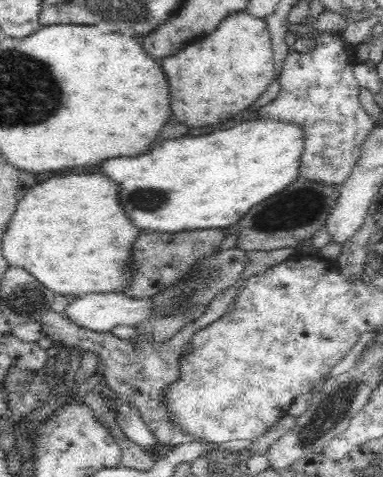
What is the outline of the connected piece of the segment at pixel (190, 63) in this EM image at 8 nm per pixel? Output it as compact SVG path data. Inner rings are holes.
M246 11L236 12L224 18L214 32L201 38L200 42L184 48L176 56L164 58L160 64L170 84L172 116L176 118L178 124L186 124L194 128L214 126L234 118L238 112L254 104L256 98L276 79L270 33L264 19L248 14Z

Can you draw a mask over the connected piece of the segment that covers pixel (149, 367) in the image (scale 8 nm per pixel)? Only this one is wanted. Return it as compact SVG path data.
M279 248L271 251L248 251L247 256L248 266L244 268L244 272L240 274L240 280L234 286L230 286L217 294L216 298L210 302L206 312L188 326L184 326L176 336L172 336L168 342L164 344L153 344L153 342L142 342L135 346L130 340L121 340L112 334L112 332L96 333L80 326L76 323L64 319L60 314L50 310L41 320L43 337L48 337L52 343L62 343L66 347L73 347L84 352L94 352L98 356L99 361L104 364L105 384L110 386L117 396L126 396L128 403L133 405L139 411L140 417L146 423L148 430L161 441L162 444L170 446L178 446L186 444L186 442L196 442L196 437L186 433L178 423L173 422L173 415L167 406L166 388L170 384L174 384L180 378L180 356L183 356L186 344L191 342L192 336L206 328L209 324L216 322L222 316L232 311L232 305L235 302L234 298L241 290L243 285L252 277L265 270L273 268L284 262L288 256L296 250L292 248Z

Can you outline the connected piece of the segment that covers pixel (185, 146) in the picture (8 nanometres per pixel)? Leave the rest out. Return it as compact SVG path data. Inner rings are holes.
M256 119L250 122L243 121L231 128L224 130L217 130L212 134L206 133L206 136L198 136L198 138L176 138L176 140L164 140L160 146L152 148L150 152L142 154L142 156L134 156L134 158L112 158L104 164L104 172L110 179L116 181L118 186L118 198L120 204L124 206L126 215L139 230L144 231L164 231L167 233L175 233L186 231L188 229L193 231L203 231L204 229L224 229L240 222L240 218L248 212L249 208L260 204L260 200L266 200L268 196L274 196L277 192L282 192L288 184L292 184L300 175L300 156L304 152L304 129L298 127L294 123L280 122L272 119Z

